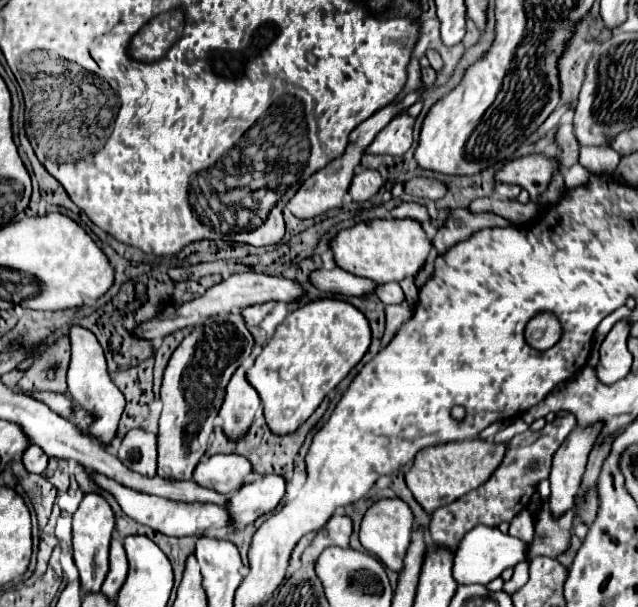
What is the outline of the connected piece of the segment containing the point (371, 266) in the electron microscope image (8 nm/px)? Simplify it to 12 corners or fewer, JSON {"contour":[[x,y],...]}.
{"contour":[[414,218],[338,232],[336,264],[374,282],[416,276],[432,250]]}

